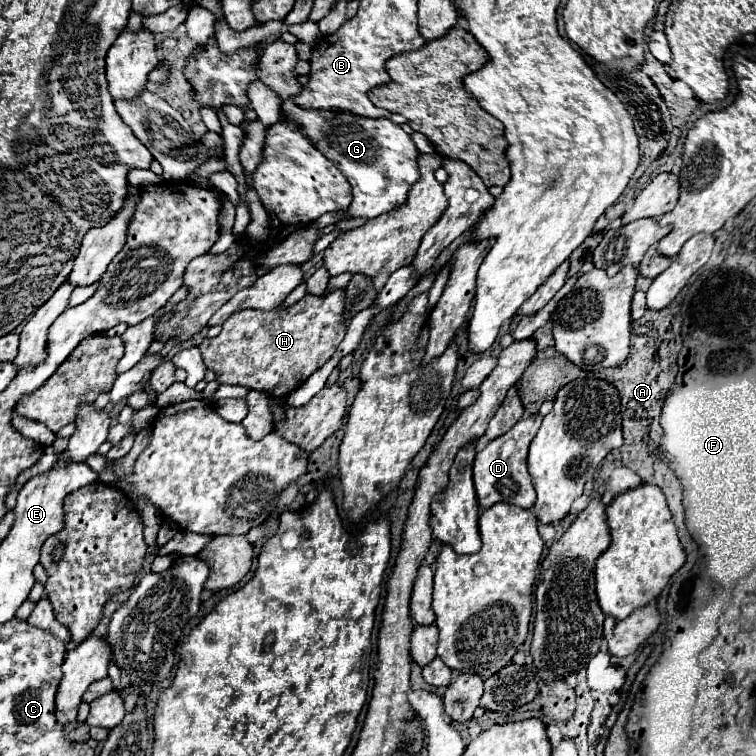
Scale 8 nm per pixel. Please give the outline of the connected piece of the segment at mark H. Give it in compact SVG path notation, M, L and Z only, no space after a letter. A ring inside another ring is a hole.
M334 290L324 296L306 294L296 304L288 308L274 308L268 312L246 308L234 312L224 324L222 332L216 338L206 338L198 348L202 352L204 364L208 370L216 372L216 380L220 384L238 384L248 390L266 392L270 398L286 398L292 394L306 378L310 378L318 368L322 368L336 352L338 344L346 334L346 318L344 318L344 290Z

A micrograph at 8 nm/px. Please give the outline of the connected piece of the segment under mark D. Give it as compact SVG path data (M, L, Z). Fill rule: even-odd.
M530 414L514 424L506 434L490 440L486 448L482 448L476 454L474 460L474 488L476 496L482 508L492 506L492 502L506 502L520 508L532 508L536 500L536 492L532 488L532 480L526 468L526 456L528 456L528 444L532 442L534 434L538 432L542 422L542 414Z

